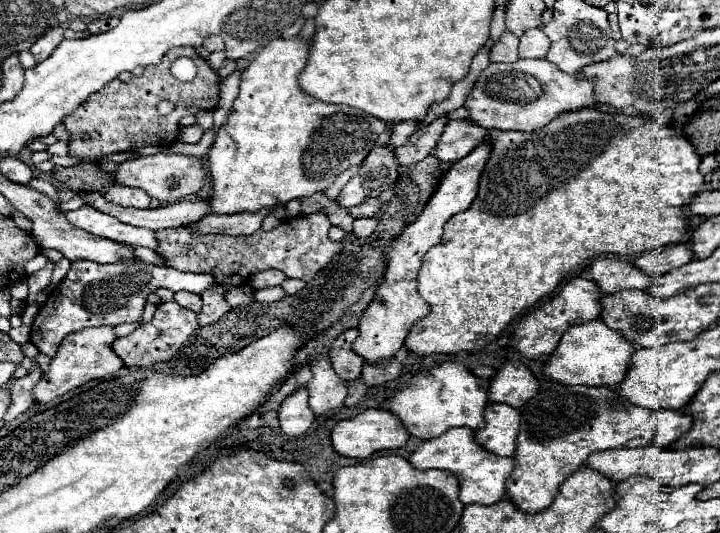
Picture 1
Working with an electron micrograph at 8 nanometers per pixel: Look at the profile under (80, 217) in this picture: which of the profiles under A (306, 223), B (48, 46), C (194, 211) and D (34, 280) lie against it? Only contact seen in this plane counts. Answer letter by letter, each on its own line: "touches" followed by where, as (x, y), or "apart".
A: touches (156, 240)
B: apart
C: touches (120, 220)
D: apart

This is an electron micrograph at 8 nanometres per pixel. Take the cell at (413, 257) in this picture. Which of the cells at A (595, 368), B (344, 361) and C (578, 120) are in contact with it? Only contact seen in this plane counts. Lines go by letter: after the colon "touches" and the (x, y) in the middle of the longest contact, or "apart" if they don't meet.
A: apart
B: touches (354, 350)
C: touches (440, 241)

